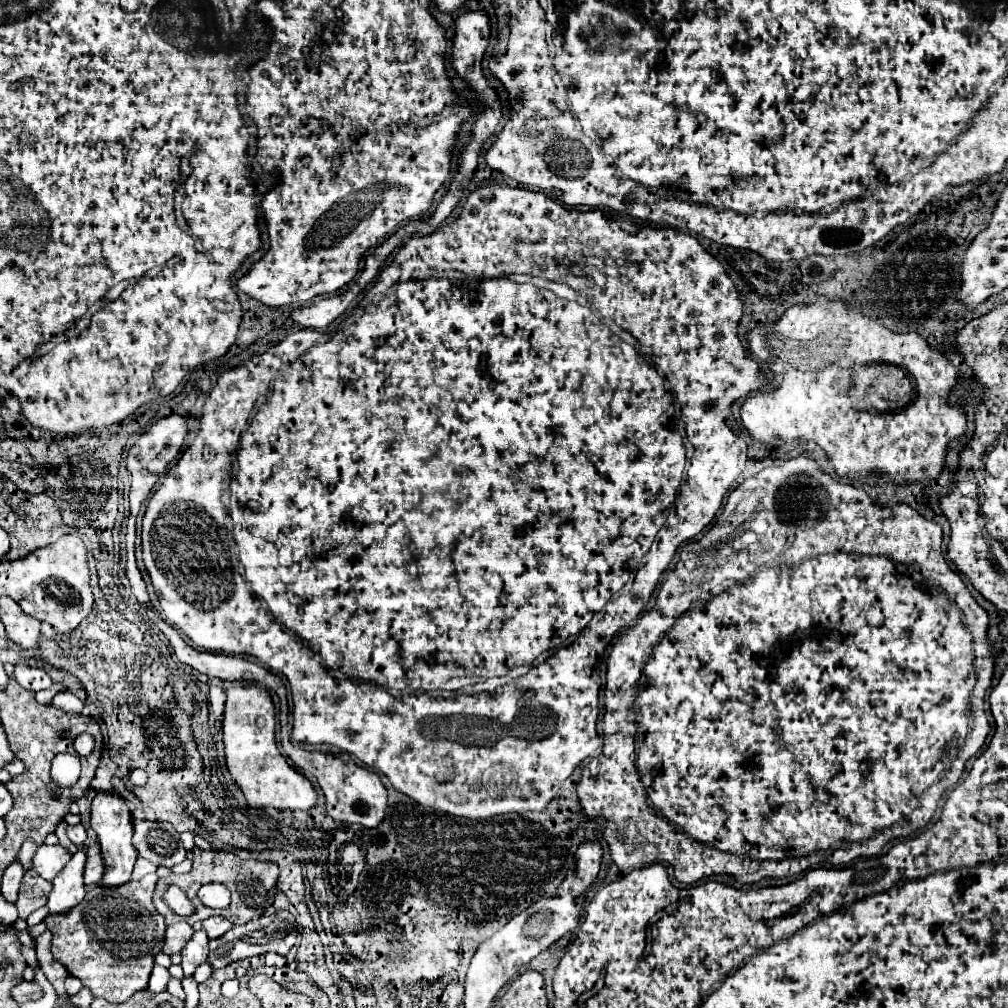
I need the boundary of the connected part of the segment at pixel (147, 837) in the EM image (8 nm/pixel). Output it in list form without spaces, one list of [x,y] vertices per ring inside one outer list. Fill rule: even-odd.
[[[134,821],[132,845],[142,859],[148,859],[156,867],[172,867],[186,859],[186,849],[180,835],[170,823]]]

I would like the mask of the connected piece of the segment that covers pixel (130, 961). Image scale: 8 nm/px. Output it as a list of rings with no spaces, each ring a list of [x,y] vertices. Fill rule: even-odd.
[[[146,875],[124,887],[92,887],[88,897],[66,915],[46,917],[46,927],[54,935],[52,955],[70,975],[78,977],[94,997],[110,1003],[124,1003],[134,993],[148,987],[154,957],[162,951],[166,923],[152,903],[158,875]]]

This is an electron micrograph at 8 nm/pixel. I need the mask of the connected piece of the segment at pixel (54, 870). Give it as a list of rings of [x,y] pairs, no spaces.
[[[42,845],[38,847],[32,859],[34,871],[46,881],[52,881],[68,861],[70,861],[70,853],[62,845]]]

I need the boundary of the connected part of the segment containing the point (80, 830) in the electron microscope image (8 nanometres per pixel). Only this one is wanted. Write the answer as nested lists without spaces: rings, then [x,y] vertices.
[[[74,825],[74,827],[68,827],[68,837],[72,843],[76,843],[78,847],[82,847],[86,843],[86,829],[82,825]]]

